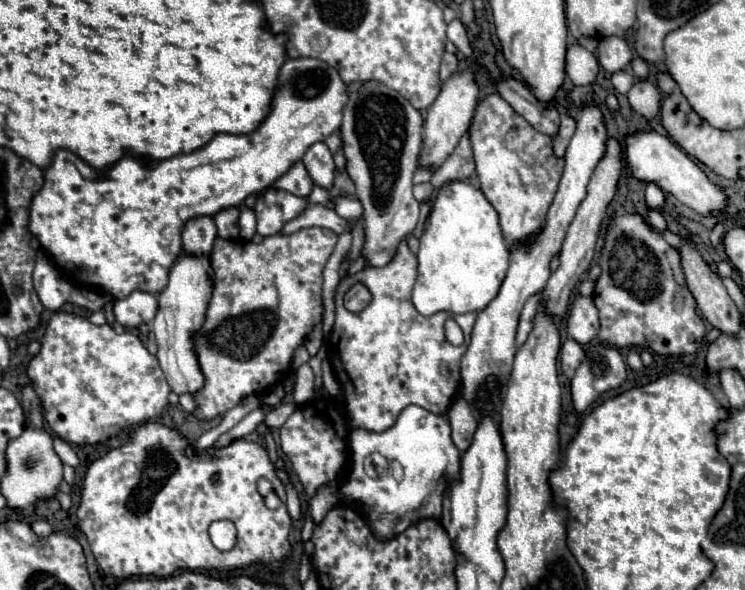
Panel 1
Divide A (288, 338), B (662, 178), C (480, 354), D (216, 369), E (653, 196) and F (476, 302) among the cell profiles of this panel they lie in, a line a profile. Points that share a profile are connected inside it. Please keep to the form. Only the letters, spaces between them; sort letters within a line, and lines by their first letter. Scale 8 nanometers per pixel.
A D
B
C
E
F

